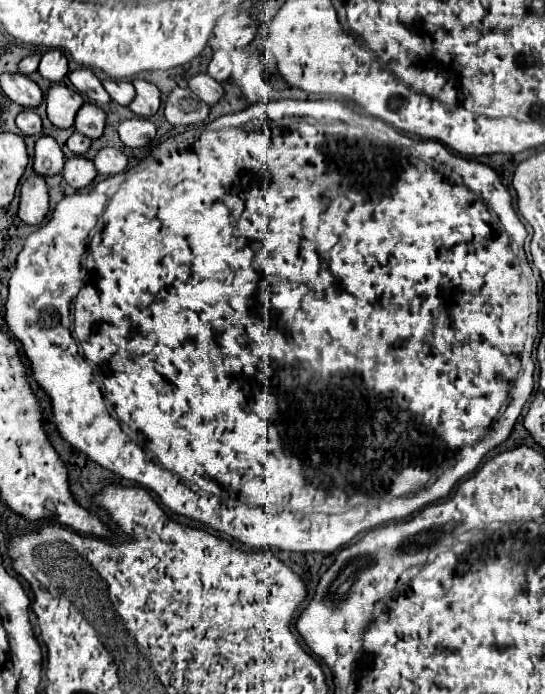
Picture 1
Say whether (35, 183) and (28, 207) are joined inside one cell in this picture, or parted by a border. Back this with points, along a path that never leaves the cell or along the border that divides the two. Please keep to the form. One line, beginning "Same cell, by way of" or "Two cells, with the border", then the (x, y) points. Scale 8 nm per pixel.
Same cell, by way of (34, 195)

